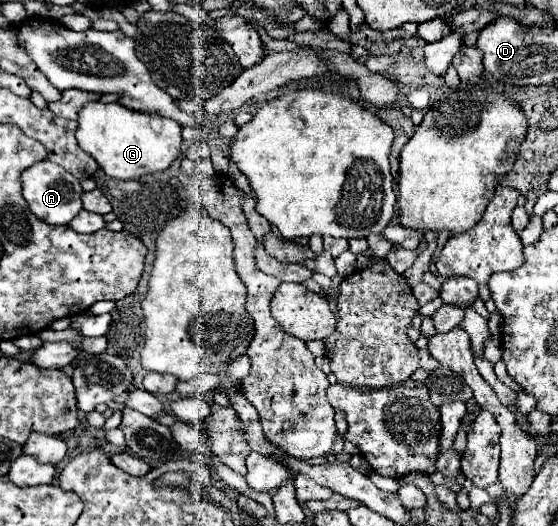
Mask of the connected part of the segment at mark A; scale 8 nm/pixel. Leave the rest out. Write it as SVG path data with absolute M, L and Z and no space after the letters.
M48 160L36 162L28 170L22 172L22 196L28 202L30 210L44 222L54 226L66 226L70 220L82 210L82 186L80 180L74 178L70 172L60 168L58 164L52 164Z

